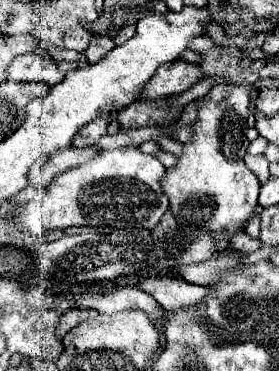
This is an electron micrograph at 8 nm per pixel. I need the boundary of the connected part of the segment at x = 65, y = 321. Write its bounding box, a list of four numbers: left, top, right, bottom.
[57,307,91,341]

